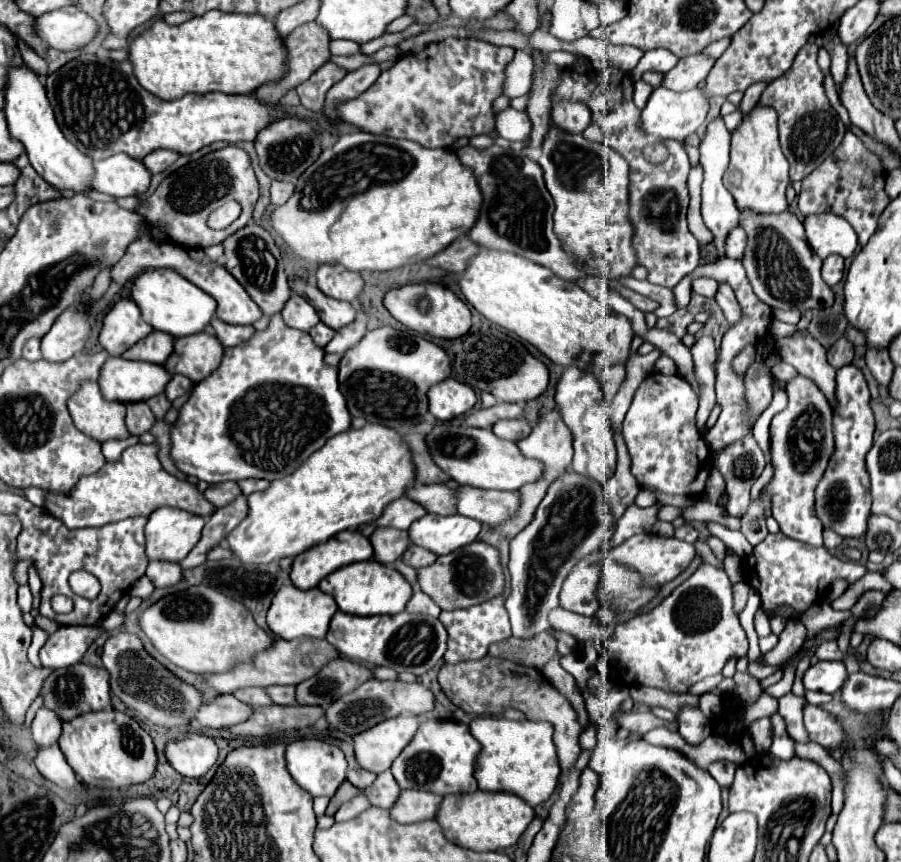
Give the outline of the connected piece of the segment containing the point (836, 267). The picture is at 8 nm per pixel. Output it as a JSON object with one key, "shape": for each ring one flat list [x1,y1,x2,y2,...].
{"shape":[[829,256,825,262,823,262,823,280,829,284,829,286,835,286,841,278,843,278,843,258,841,256]]}

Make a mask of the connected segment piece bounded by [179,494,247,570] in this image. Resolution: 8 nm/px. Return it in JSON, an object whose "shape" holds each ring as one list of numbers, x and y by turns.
{"shape":[[241,494,237,496,229,506,225,508,219,508,213,512,211,520,205,524,203,528,203,536,199,540,199,544,189,552,187,558,183,558,179,562,179,566,183,570,189,570,189,568,197,568,205,562,205,556,207,552,217,546,227,532,231,532,243,518,247,516,247,498]]}

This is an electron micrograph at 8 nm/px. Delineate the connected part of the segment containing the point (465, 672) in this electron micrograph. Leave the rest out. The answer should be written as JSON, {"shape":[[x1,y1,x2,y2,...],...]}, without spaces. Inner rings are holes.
{"shape":[[485,656,483,660,471,660,467,664,453,664,453,666,443,664,439,670,439,684,441,690,447,694,447,698,469,714,483,716,489,712,497,716,503,708,511,706,521,710,529,720,551,722,555,728,555,746,557,746,561,770,567,772,575,766,581,754,579,736,583,732,583,724,579,722,577,712,569,704,569,700,561,696,535,668,525,668,509,660]]}

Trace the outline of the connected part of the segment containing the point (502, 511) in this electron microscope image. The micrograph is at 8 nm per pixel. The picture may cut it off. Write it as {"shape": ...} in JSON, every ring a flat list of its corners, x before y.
{"shape":[[475,486,457,488,457,512,469,518,475,518,483,524,495,526,515,514,519,508,519,492,499,492,483,490]]}

